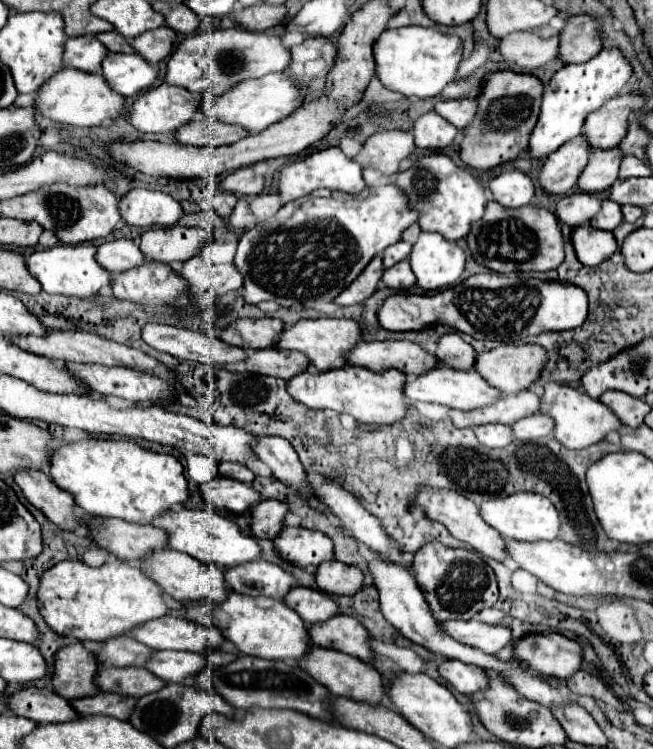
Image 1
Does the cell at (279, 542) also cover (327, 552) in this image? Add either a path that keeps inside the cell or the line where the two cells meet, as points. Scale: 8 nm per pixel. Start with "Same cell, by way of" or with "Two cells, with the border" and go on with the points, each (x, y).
Same cell, by way of (306, 549), (315, 545)

